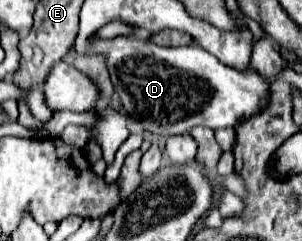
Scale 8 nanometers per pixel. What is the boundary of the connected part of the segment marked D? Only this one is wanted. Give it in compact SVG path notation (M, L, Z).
M119 36L113 40L97 40L91 44L91 50L95 54L107 56L113 86L119 92L127 114L141 122L143 128L155 136L167 138L173 134L185 134L193 126L209 126L213 130L235 128L237 122L257 114L257 110L265 110L265 94L269 94L269 80L265 76L261 76L253 66L245 70L233 70L233 66L225 66L207 50L199 50L197 44L163 48L141 36Z

